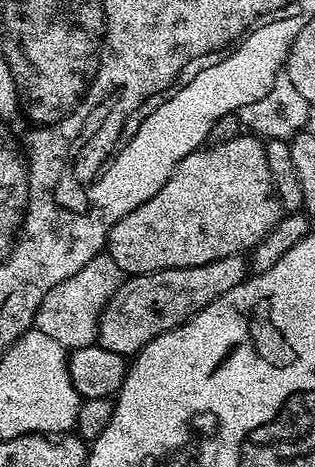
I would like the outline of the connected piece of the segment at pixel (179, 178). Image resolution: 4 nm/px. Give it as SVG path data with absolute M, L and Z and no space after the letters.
M242 134L236 136L231 142L202 146L197 151L187 154L187 158L183 158L183 162L179 162L179 166L175 166L175 170L169 175L167 182L163 182L163 190L159 190L159 194L155 194L155 198L147 198L147 202L143 202L143 206L135 206L135 210L131 210L131 214L127 214L123 218L119 218L119 222L115 222L115 226L109 232L107 255L115 258L122 273L129 276L146 276L148 272L162 272L168 268L203 266L207 262L215 262L228 256L248 253L277 225L282 215L281 202L273 187L273 175L267 166L265 144L252 134Z

